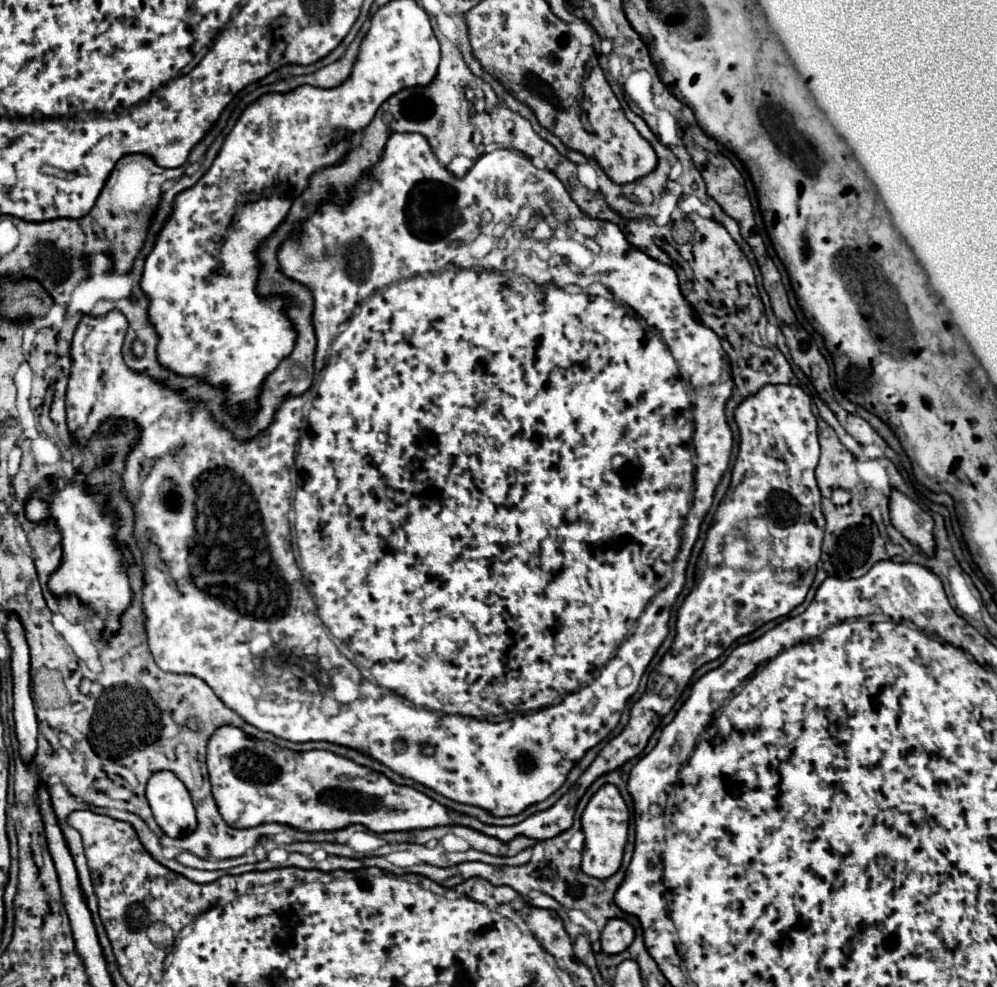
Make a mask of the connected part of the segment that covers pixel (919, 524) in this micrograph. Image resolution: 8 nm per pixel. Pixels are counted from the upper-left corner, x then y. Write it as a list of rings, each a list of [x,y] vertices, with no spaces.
[[[891,489],[889,493],[889,517],[893,527],[901,535],[911,539],[915,547],[919,547],[921,551],[927,551],[927,555],[935,551],[931,515],[897,489]]]

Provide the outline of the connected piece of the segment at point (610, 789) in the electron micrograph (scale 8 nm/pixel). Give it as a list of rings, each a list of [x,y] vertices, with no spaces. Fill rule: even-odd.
[[[607,783],[599,789],[597,795],[589,799],[589,805],[581,817],[583,833],[585,833],[585,849],[583,849],[583,863],[581,869],[597,879],[611,877],[621,867],[621,857],[627,843],[627,829],[629,829],[629,809],[613,783]]]

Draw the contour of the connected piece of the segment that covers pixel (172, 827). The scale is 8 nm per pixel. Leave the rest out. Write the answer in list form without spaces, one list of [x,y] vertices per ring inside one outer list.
[[[157,771],[147,783],[147,801],[157,825],[167,837],[185,837],[195,831],[195,807],[183,781],[171,771]]]

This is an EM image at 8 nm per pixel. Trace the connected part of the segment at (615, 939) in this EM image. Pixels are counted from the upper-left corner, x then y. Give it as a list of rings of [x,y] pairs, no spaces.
[[[611,919],[601,933],[601,947],[605,953],[615,955],[625,951],[635,937],[635,929],[625,919]]]

